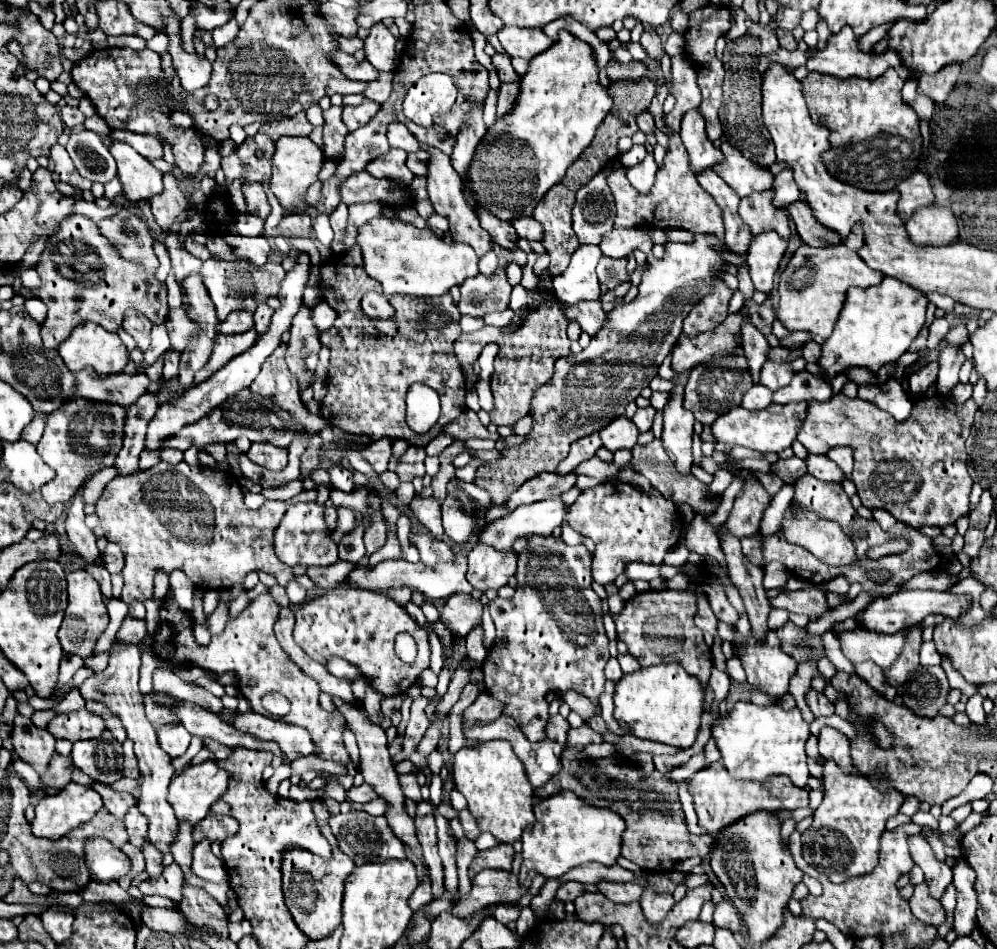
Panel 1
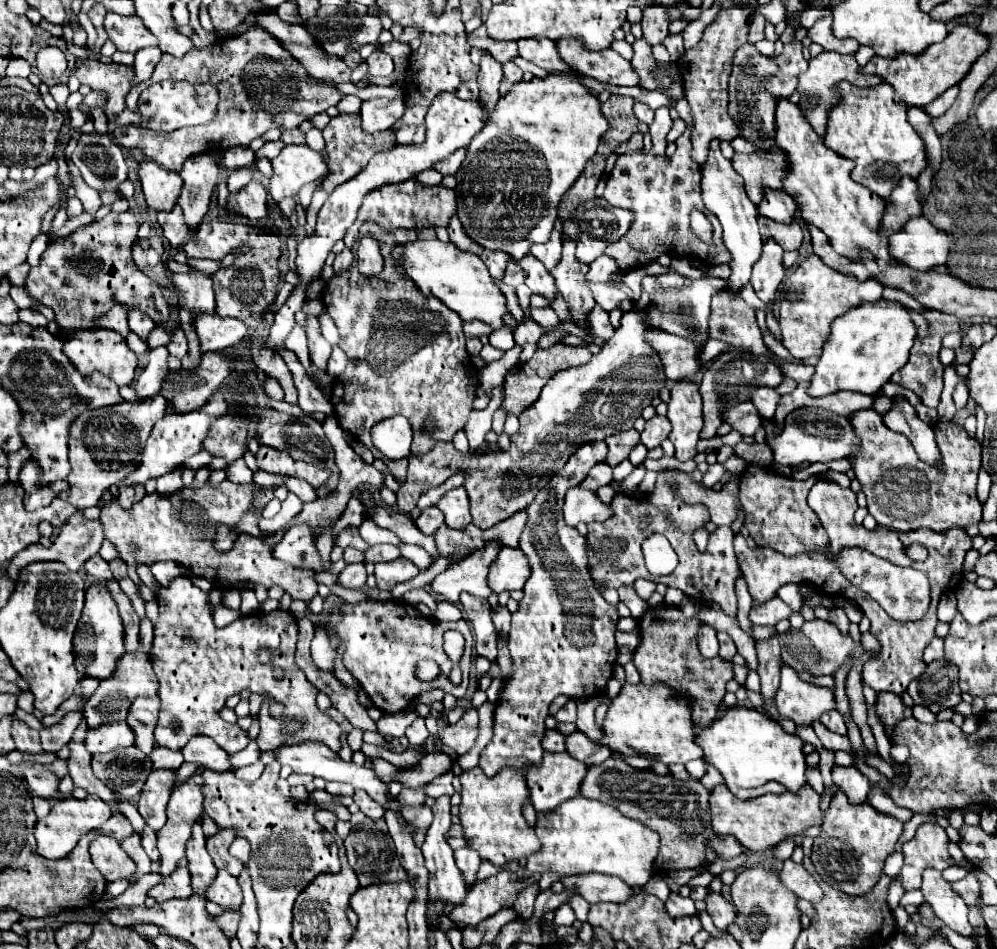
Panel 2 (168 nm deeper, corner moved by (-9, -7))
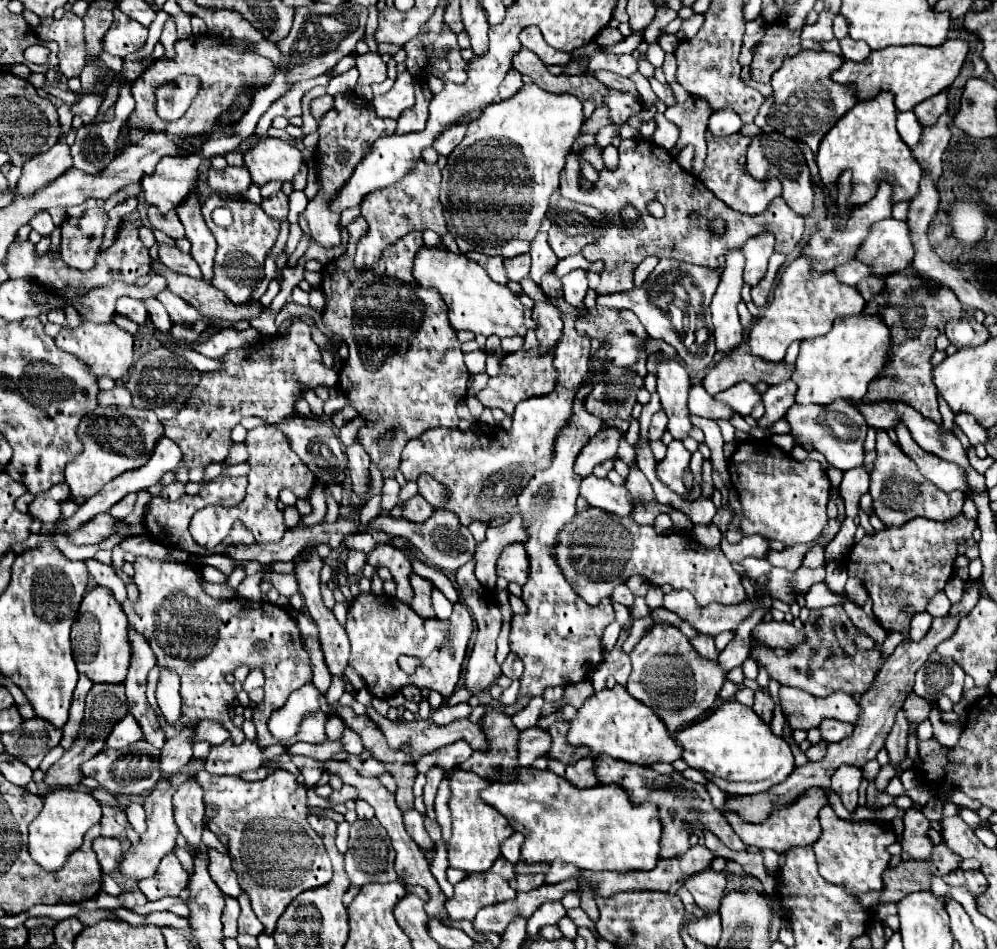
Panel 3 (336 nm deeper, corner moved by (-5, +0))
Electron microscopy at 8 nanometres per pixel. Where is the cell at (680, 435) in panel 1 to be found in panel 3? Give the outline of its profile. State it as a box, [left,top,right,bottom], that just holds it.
[657,360,693,440]

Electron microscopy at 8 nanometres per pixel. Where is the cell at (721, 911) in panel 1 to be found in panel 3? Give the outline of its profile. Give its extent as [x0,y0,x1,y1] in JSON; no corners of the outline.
[685,868,725,916]

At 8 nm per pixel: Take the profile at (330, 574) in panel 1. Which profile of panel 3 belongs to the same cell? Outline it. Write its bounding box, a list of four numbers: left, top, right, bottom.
[347,550,365,576]

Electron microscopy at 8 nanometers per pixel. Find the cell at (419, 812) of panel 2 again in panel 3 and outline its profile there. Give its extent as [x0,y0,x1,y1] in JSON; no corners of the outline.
[403,808,433,848]

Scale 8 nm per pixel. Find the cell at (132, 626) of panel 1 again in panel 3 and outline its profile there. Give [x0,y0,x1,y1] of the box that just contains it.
[81,684,127,758]

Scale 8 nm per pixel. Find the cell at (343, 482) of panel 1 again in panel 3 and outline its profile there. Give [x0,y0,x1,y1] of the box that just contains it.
[431,588,453,618]

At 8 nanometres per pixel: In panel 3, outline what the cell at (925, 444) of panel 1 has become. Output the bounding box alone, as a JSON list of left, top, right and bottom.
[869,430,965,524]

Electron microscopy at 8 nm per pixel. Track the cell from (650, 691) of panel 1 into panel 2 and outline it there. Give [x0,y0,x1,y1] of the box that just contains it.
[599,683,703,765]

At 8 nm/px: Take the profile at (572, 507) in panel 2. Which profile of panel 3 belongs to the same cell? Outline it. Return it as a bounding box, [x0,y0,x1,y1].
[579,474,633,516]

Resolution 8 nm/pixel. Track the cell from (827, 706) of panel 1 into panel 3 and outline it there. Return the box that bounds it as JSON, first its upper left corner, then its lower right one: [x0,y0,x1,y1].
[819,720,853,742]

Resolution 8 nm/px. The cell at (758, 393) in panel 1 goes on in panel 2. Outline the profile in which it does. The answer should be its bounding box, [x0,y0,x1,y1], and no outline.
[721,403,761,435]

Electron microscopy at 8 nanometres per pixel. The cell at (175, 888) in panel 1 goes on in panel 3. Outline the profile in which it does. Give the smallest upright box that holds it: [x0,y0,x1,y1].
[139,854,189,900]

